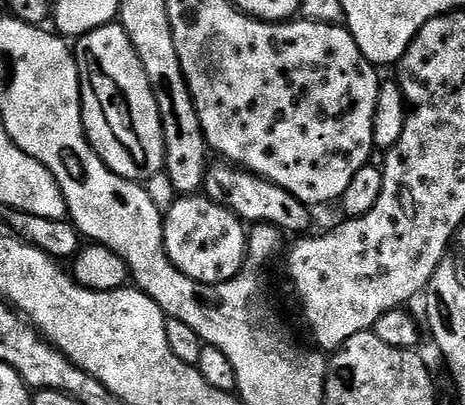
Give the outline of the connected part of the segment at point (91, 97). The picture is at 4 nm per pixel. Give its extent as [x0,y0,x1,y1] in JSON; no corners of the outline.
[75,24,165,183]

